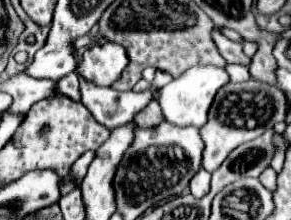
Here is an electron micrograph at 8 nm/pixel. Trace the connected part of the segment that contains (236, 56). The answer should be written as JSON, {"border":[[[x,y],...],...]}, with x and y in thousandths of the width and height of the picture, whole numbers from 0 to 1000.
{"border":[[[746,127],[725,145],[725,173],[732,173],[732,191],[746,200],[759,255],[766,255],[780,282],[808,282],[808,291],[856,291],[856,282],[863,282],[863,273],[835,245],[828,200],[794,191],[794,182],[773,173]]]}

